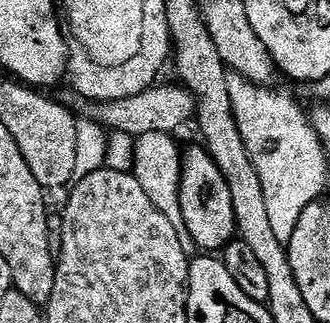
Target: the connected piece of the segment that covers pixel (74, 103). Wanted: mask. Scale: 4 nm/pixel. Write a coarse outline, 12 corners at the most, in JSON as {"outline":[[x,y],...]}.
{"outline":[[155,85],[107,103],[56,98],[107,132],[166,137],[196,115],[194,94]]}

